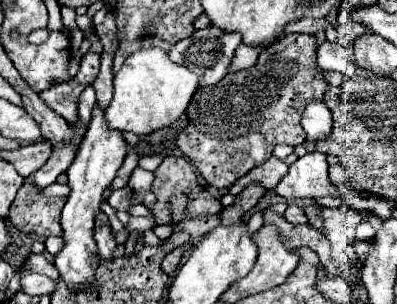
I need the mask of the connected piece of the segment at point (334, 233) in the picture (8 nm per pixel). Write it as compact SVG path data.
M351 206L341 208L325 208L321 212L325 232L323 236L331 244L331 254L339 262L339 266L353 266L357 262L355 254L355 230L363 222L363 216L359 210Z

